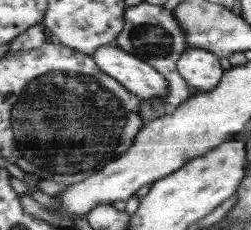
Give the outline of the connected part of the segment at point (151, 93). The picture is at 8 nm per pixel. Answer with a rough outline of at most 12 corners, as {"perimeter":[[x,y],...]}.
{"perimeter":[[117,45],[100,46],[96,65],[143,100],[165,99],[168,81]]}

